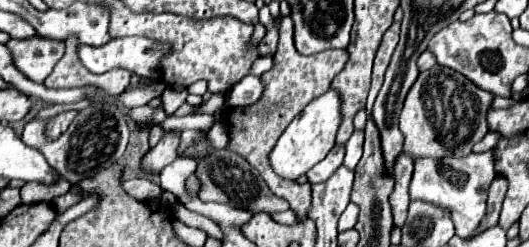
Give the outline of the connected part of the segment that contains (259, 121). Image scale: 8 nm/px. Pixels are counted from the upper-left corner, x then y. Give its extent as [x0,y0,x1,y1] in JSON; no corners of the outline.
[226,17,348,223]

